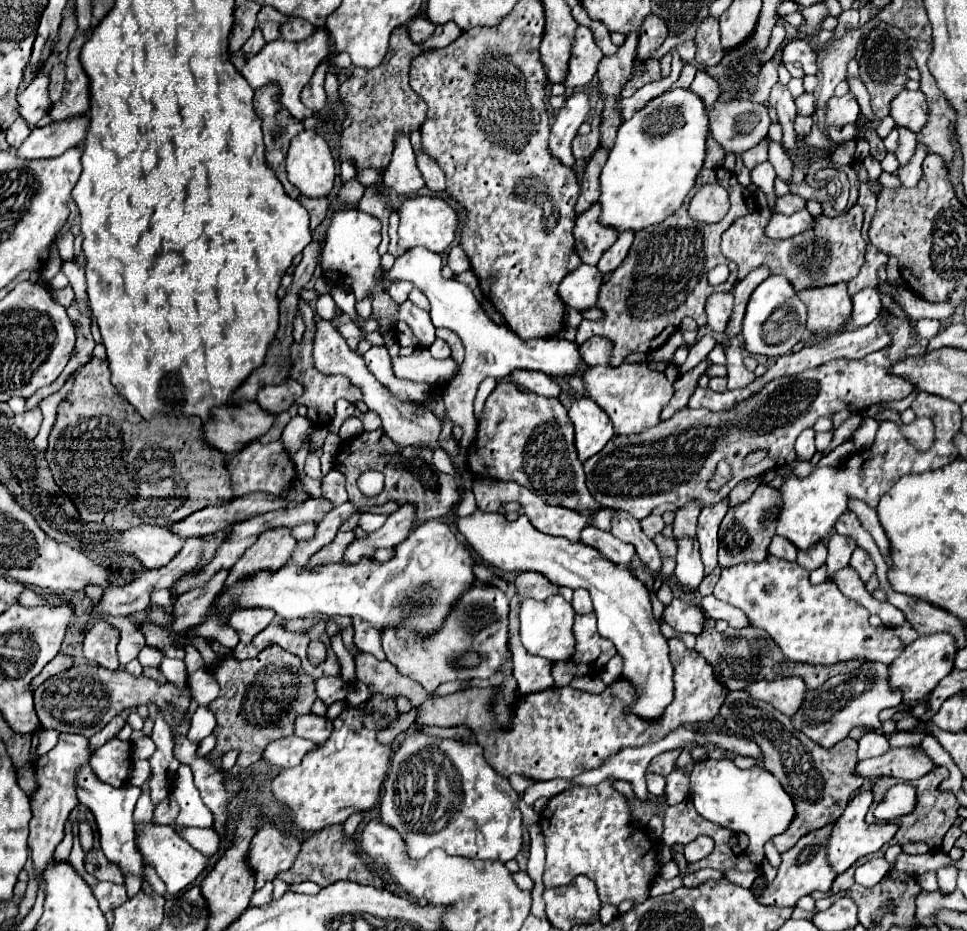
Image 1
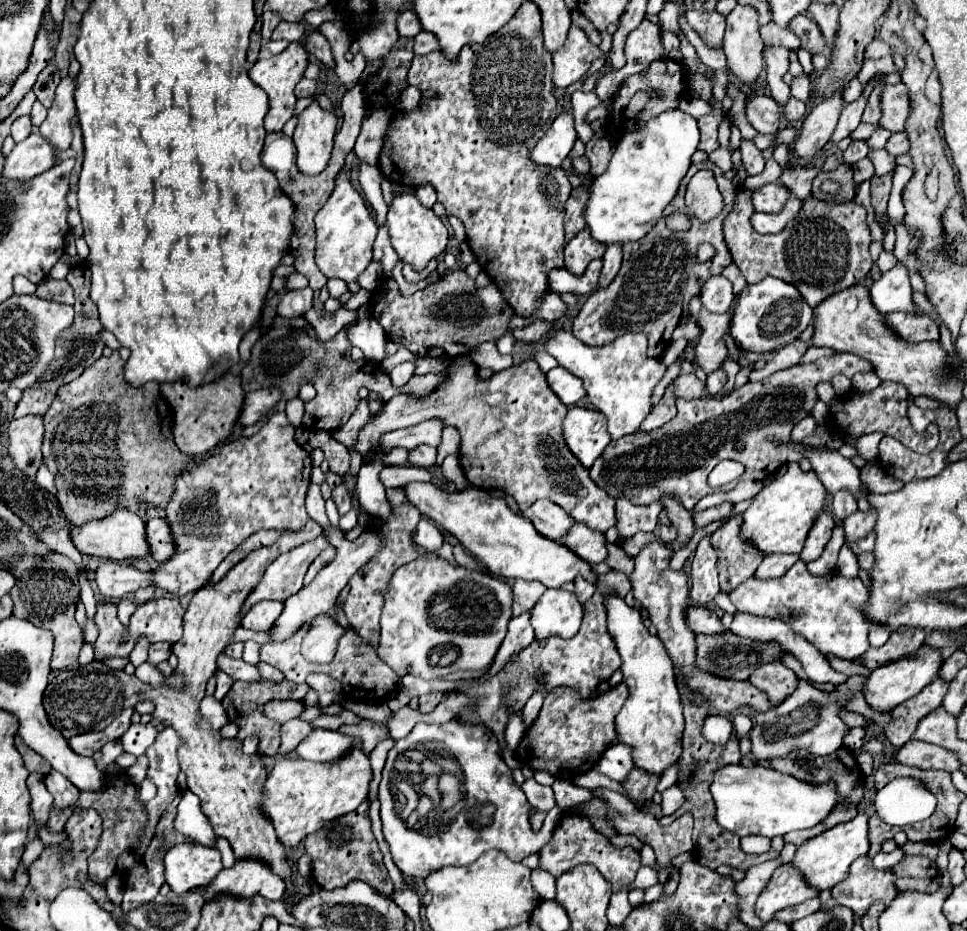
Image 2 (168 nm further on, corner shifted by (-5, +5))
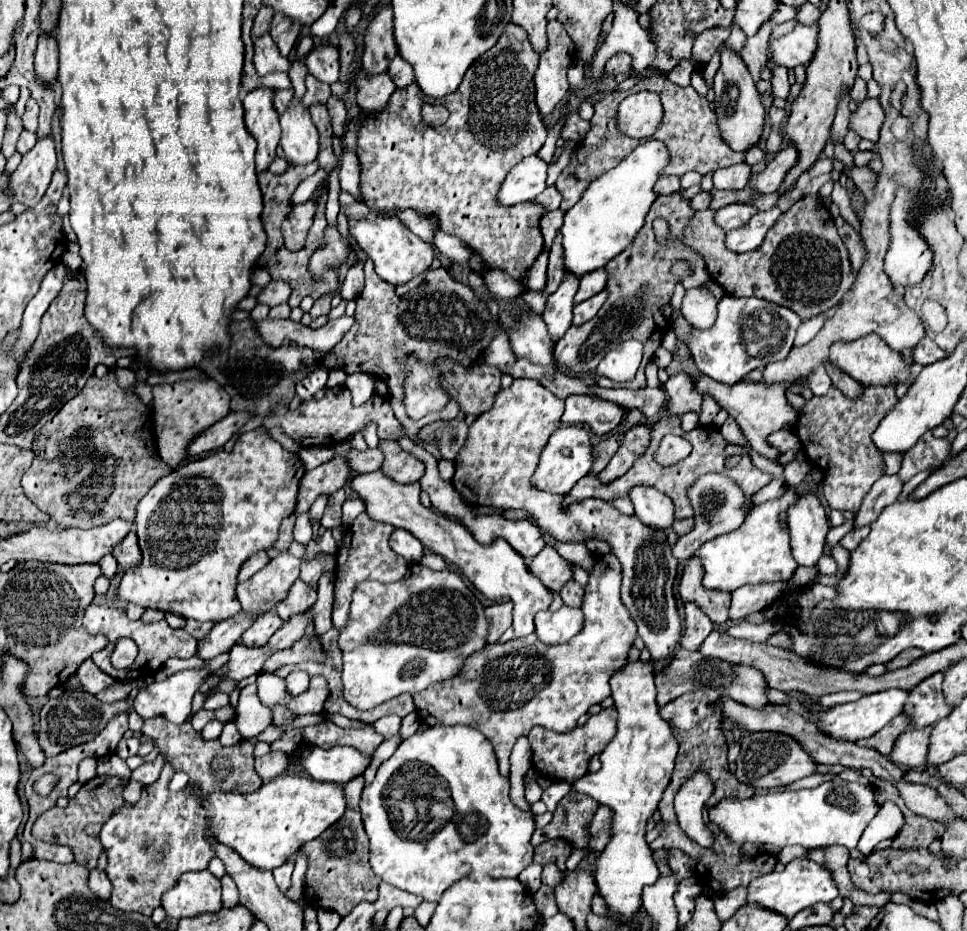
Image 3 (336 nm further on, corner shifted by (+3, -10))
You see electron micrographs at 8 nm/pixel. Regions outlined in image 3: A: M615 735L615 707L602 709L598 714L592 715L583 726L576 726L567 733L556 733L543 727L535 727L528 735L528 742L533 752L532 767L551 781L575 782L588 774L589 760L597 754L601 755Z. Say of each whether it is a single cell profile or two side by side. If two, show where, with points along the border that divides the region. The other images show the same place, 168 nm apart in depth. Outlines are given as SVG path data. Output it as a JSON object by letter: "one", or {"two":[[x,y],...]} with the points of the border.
{"A":"one"}

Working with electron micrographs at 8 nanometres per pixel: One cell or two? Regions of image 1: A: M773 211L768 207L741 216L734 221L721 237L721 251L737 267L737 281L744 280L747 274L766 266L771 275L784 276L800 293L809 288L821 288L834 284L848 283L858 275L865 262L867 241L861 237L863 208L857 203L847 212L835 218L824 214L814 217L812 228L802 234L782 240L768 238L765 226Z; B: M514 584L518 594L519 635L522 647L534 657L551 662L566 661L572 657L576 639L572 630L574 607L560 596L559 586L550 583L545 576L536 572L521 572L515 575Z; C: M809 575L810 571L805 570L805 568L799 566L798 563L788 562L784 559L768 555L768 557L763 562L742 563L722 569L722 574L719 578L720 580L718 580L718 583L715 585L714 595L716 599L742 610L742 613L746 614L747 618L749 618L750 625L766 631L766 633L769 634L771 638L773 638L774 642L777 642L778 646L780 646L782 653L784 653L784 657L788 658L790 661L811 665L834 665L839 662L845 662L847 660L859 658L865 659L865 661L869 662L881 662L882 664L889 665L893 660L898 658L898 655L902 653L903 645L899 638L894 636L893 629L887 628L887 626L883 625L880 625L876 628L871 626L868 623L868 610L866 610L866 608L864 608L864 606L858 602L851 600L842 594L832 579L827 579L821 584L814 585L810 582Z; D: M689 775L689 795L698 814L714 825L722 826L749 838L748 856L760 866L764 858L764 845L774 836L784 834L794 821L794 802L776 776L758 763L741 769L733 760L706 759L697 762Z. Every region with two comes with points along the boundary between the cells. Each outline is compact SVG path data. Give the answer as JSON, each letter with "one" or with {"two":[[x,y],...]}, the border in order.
{"A":"one","B":{"two":[[558,593],[542,600],[526,598],[520,604]]},"C":"one","D":"one"}

